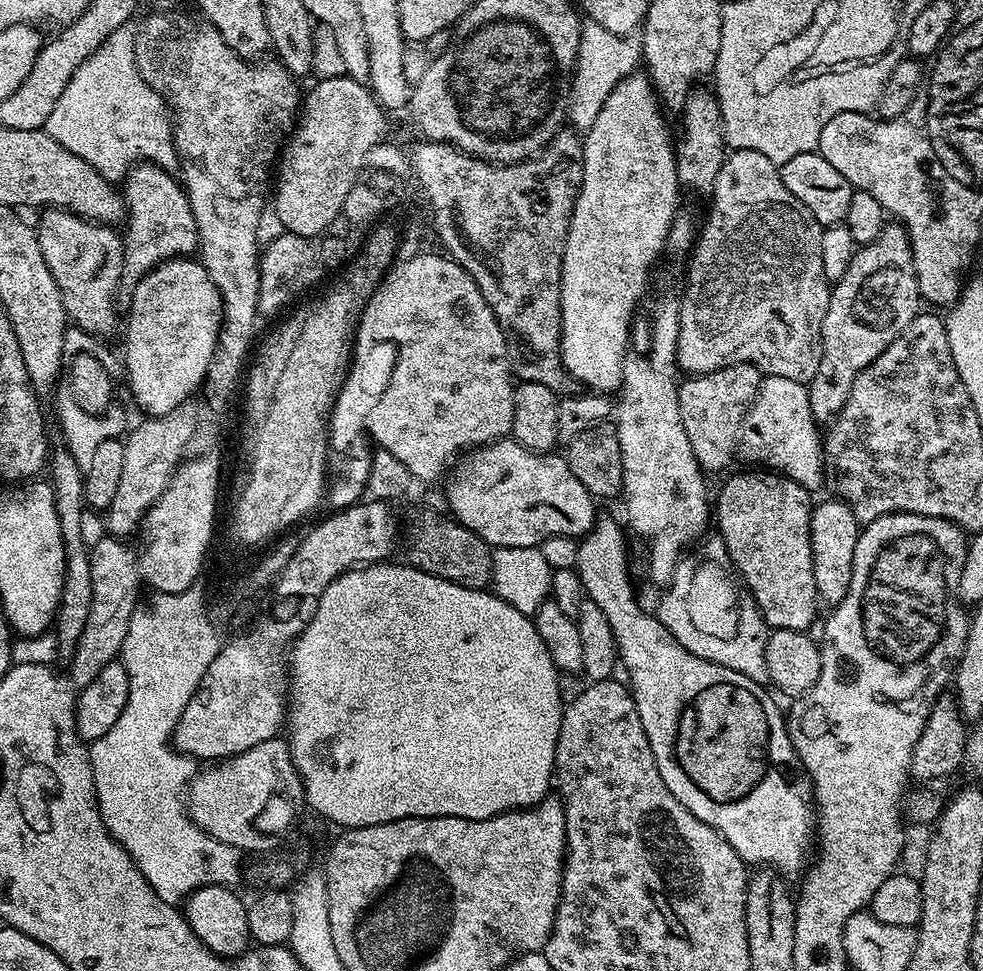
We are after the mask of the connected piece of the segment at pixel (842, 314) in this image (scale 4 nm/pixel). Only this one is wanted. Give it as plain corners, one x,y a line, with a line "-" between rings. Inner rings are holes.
885,223
875,242
857,247
846,274
831,285
830,291
832,297
820,331
818,374
807,385
810,410
817,422
831,421
839,414
854,378
874,363
922,311
912,247
904,225

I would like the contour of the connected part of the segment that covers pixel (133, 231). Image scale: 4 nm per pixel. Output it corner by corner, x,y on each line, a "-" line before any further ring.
141,162
123,177
122,195
128,224
128,229
122,232
124,267
131,275
133,272
133,277
139,278
167,260
191,257
200,247
188,194
184,191
183,183
172,175
167,168

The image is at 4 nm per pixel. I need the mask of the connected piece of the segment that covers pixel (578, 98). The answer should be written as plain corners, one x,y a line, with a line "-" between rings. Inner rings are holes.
591,22
585,23
581,27
576,71
572,73
570,93
572,103
570,124
577,133
588,133
590,126
594,126
595,120
598,119
598,110
602,110
606,98
610,98
614,86
618,86
618,82
622,82
622,78
631,76
633,72
637,71
642,56
638,51
637,41
636,44
634,41
635,39
632,38
612,34
610,30

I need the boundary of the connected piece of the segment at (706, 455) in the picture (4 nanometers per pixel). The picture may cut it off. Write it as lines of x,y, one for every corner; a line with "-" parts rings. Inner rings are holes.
735,364
685,381
679,385
677,394
682,426
705,473
720,472
737,455
740,423
760,393
762,374
749,364

